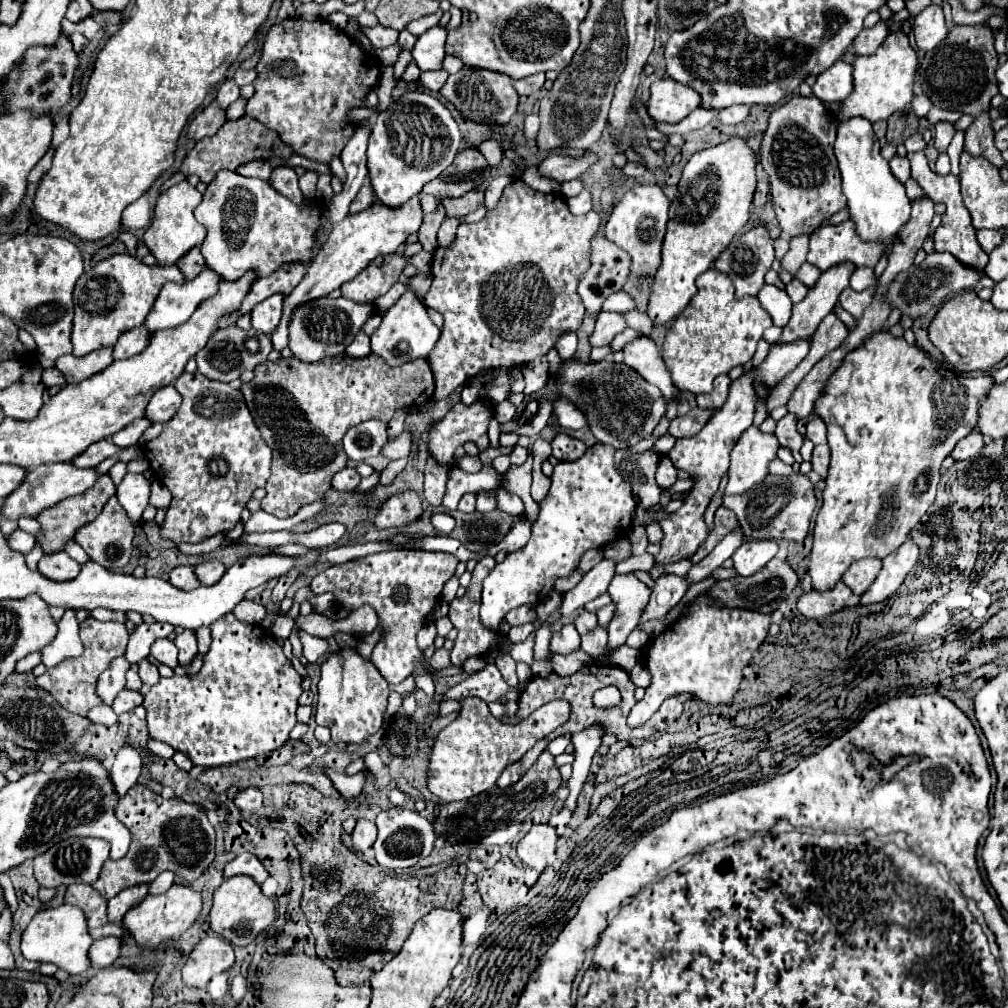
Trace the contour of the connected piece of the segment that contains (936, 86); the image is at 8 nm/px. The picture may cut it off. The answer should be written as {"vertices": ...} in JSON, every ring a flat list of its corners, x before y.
{"vertices":[[956,25,936,49,926,53,918,75,922,83,922,93,936,107,948,111,962,111,976,117,974,125,970,125,966,131,964,149,972,155,986,157,996,167,1002,167,1004,159,1000,151,994,147,994,131,992,131,992,121,988,117,990,99,998,93,994,77,996,65,998,65,998,53,994,51,992,31,986,25,974,25,974,27]]}

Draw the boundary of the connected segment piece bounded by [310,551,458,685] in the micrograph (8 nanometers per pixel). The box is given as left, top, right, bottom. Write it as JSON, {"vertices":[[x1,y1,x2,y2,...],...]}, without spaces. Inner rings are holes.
{"vertices":[[384,551,318,571,310,583,310,589,316,595,326,591,334,593,336,601,350,611,362,605,376,609,380,617,378,627,382,627,384,635,374,647,370,659,390,685,398,685,412,675,418,661,424,661,424,655,416,645,416,633,432,613,444,583,454,575,456,565,458,559,450,553]]}

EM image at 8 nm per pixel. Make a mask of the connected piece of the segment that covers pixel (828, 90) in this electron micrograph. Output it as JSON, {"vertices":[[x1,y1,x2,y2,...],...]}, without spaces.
{"vertices":[[836,61,830,69,816,77,812,93,824,103,838,103,852,91,852,67,844,61]]}

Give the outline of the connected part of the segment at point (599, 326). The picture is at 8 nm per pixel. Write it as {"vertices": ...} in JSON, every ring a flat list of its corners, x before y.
{"vertices":[[602,311,598,315,598,321,596,321,596,329,590,337,590,343,592,347,600,347,600,345,608,345,618,333,622,333,626,329,626,321,620,313,608,313,608,311]]}

